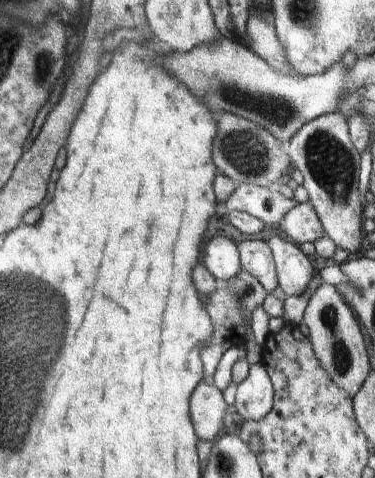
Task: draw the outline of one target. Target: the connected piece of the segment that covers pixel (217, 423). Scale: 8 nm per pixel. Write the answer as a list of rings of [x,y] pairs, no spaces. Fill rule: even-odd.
[[[202,381],[191,395],[191,421],[201,441],[215,442],[224,432],[223,417],[228,411],[224,396],[213,384]]]

